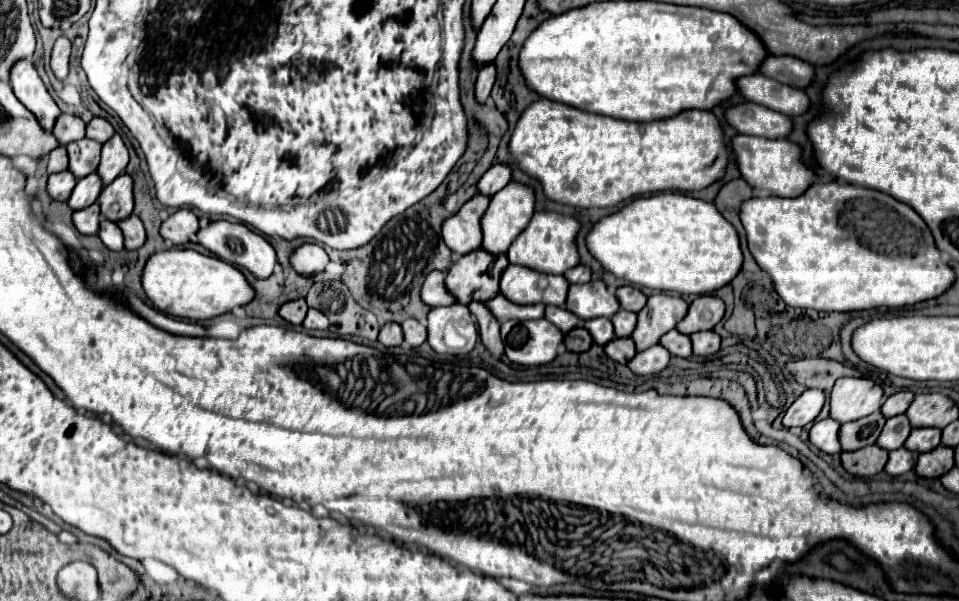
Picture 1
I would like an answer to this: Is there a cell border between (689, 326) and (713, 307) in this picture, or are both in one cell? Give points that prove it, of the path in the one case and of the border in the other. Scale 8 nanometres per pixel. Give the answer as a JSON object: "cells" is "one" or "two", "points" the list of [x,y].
{"cells":"one","points":[[693,312]]}

